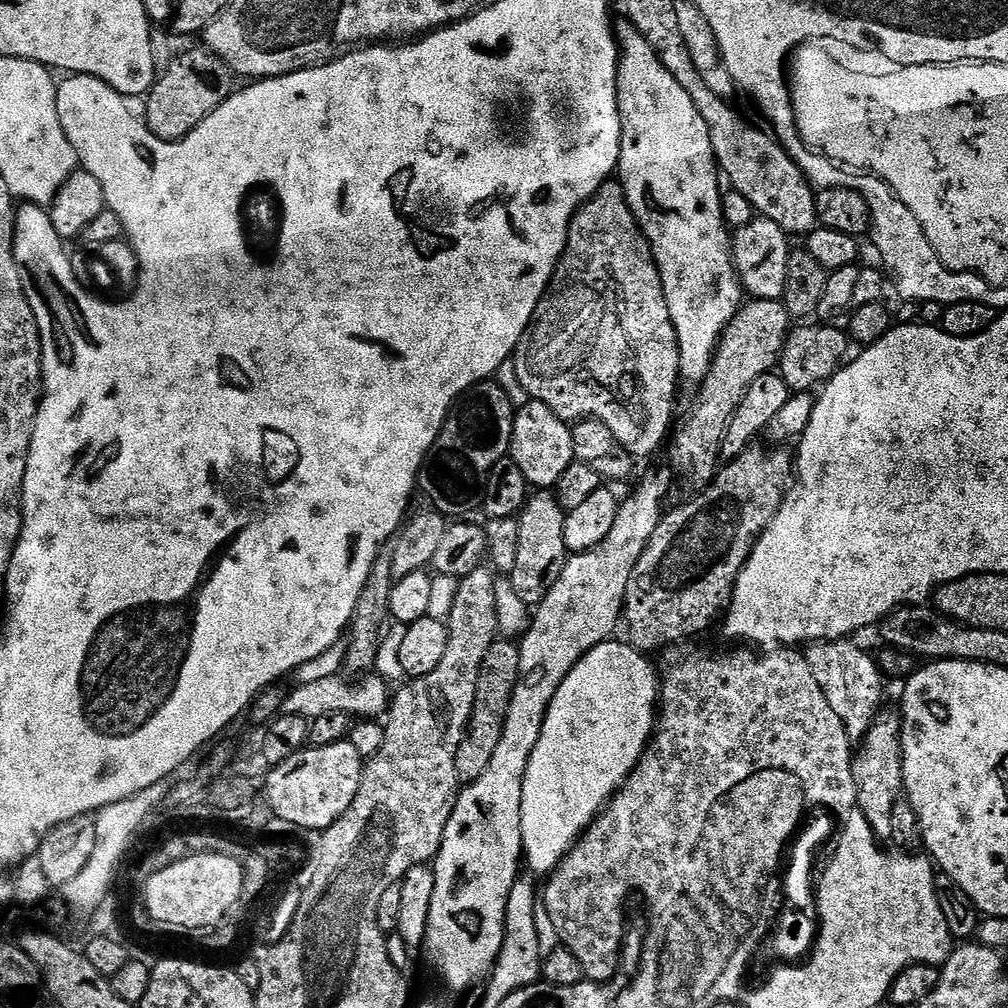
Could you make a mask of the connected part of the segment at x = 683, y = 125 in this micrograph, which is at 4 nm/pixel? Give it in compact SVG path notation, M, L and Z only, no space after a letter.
M629 22L617 23L614 31L620 50L620 61L618 62L618 74L616 75L616 89L618 90L618 110L622 122L622 138L620 139L620 166L618 169L618 182L624 188L628 199L630 210L636 215L636 223L640 225L640 231L644 233L648 243L652 245L652 257L658 266L658 274L662 280L662 290L666 294L666 306L670 310L670 322L674 322L676 341L679 344L679 370L683 381L699 384L708 373L712 364L712 356L716 345L720 343L720 335L726 330L726 326L733 320L742 307L742 285L740 277L736 275L736 263L732 261L732 236L727 224L724 223L724 202L722 199L722 173L716 163L714 146L710 142L710 130L698 114L698 106L690 99L690 94L682 86L678 86L678 78L666 70L646 37Z

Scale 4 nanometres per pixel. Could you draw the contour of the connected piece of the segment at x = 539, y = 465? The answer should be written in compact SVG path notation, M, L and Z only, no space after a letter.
M531 399L529 404L516 409L510 459L525 476L525 482L536 490L552 490L576 460L572 429L569 421L558 418L550 406Z

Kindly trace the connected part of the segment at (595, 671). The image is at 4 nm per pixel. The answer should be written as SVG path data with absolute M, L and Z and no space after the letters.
M605 642L598 644L590 649L581 658L578 663L573 666L569 674L560 686L557 693L554 694L553 700L546 710L545 721L542 722L541 737L538 744L534 747L534 752L530 754L529 765L526 766L525 781L522 782L521 796L521 842L524 847L524 855L522 857L526 868L532 872L537 872L541 878L547 877L562 862L562 858L571 850L580 835L592 825L597 816L604 810L605 804L611 800L612 795L616 793L626 782L626 778L634 770L634 766L642 758L644 747L648 745L648 741L654 735L656 721L658 719L658 672L652 669L652 664L647 655L633 648L627 642L614 644L615 642Z

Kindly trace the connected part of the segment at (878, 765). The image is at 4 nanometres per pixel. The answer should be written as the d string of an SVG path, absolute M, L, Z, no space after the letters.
M880 710L862 743L852 757L852 773L856 787L856 808L870 822L877 841L893 839L893 808L904 792L904 755L900 745L902 716L899 711Z

